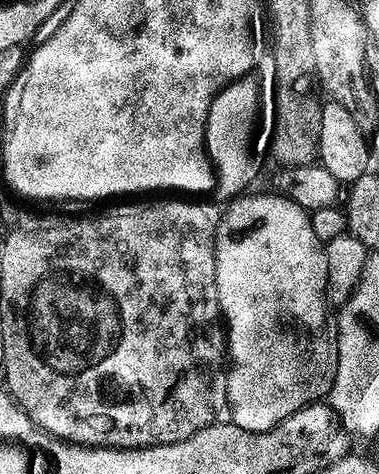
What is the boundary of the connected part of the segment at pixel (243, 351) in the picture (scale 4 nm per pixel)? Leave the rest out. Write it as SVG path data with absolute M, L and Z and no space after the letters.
M242 194L225 209L218 223L216 274L234 276L234 284L218 286L218 307L228 329L228 343L237 357L237 369L229 379L229 419L249 432L270 432L284 418L308 404L322 402L337 376L337 346L332 328L326 325L328 260L323 244L312 230L305 208L277 194Z

